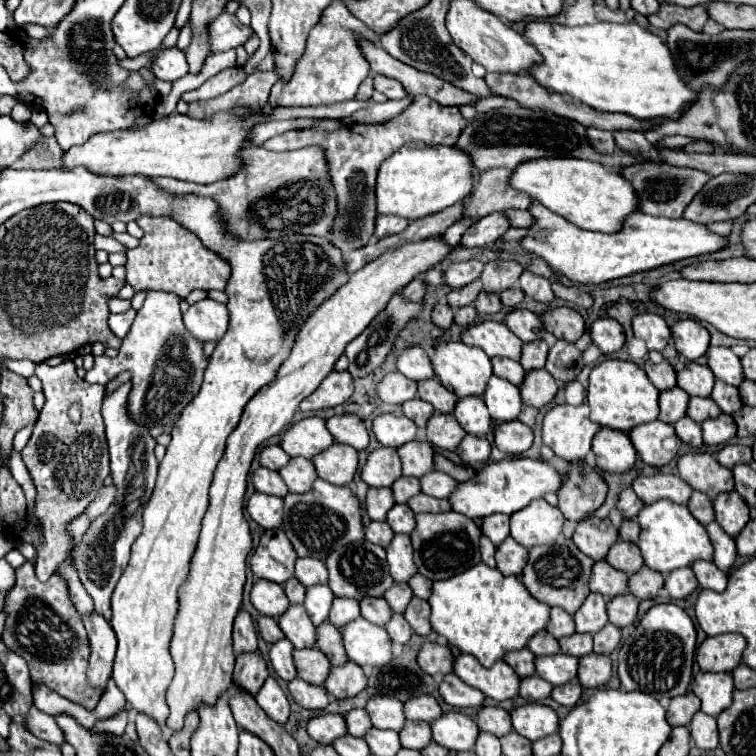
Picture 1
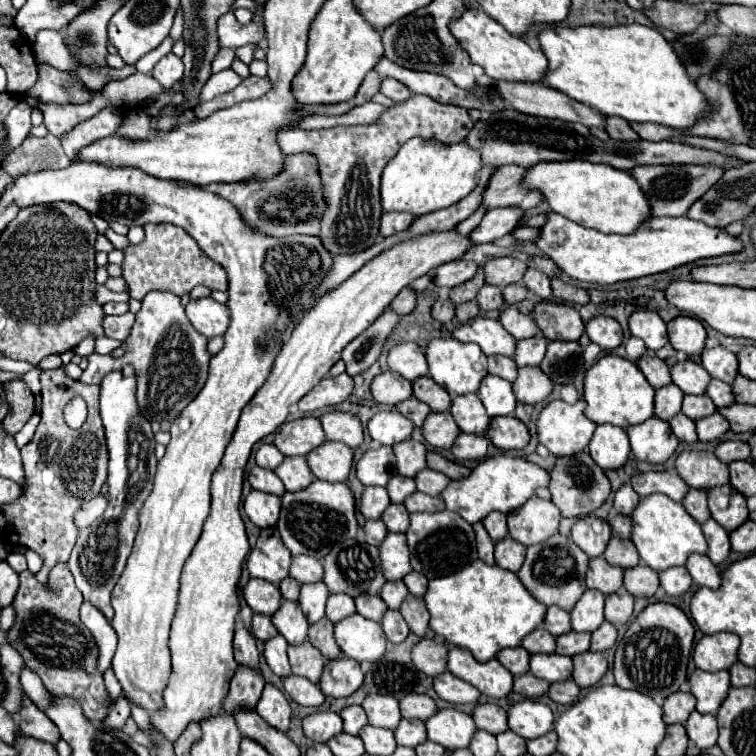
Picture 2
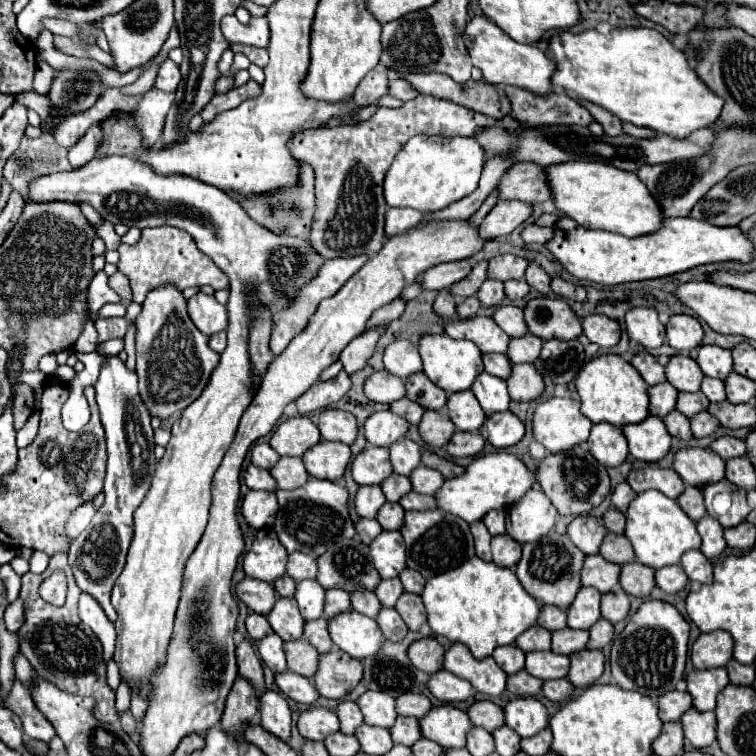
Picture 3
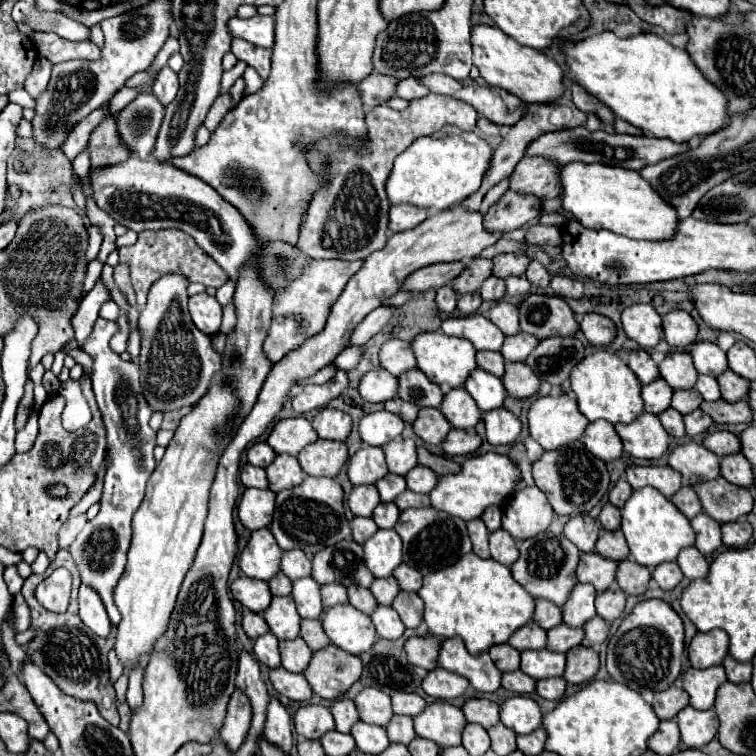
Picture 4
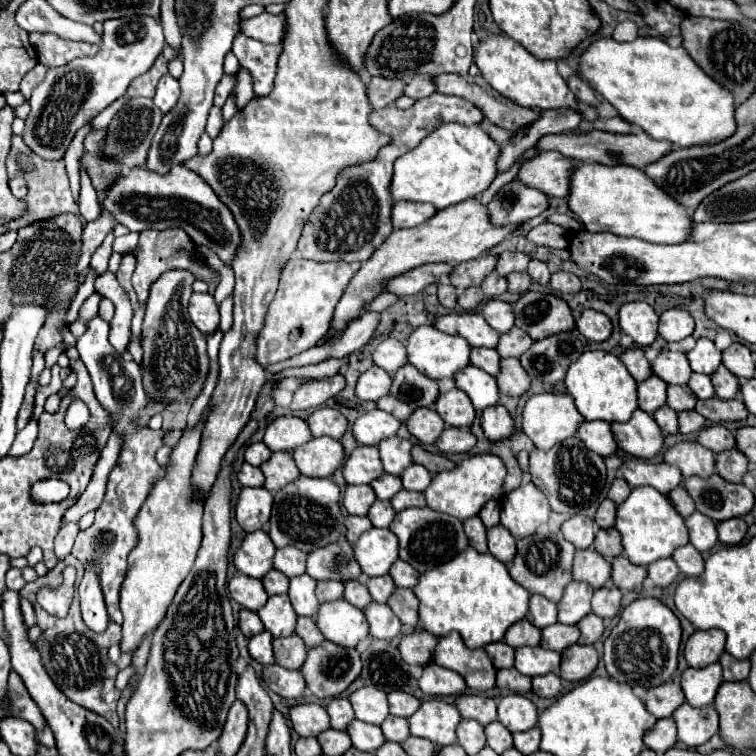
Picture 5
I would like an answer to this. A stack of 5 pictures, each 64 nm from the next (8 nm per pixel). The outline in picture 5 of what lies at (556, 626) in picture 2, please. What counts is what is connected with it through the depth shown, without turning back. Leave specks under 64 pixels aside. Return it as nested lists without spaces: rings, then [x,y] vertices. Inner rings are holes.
[[[532,594],[530,596],[530,610],[528,610],[528,622],[532,622],[534,626],[538,628],[544,628],[544,626],[550,626],[550,624],[556,624],[558,618],[556,618],[556,604],[550,602],[548,598],[540,596],[540,594]]]

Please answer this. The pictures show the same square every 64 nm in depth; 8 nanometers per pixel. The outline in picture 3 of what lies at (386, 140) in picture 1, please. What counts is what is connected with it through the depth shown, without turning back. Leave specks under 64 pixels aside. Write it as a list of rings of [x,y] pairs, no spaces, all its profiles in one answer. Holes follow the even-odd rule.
[[[420,94],[414,100],[408,100],[402,108],[384,108],[378,106],[378,110],[358,126],[336,126],[336,128],[320,128],[320,130],[308,130],[298,132],[290,138],[288,148],[290,152],[300,158],[302,162],[310,164],[316,174],[316,212],[312,228],[306,236],[310,242],[310,248],[326,258],[348,258],[348,256],[360,256],[360,254],[376,254],[384,246],[384,194],[382,194],[382,182],[384,176],[400,152],[400,148],[416,134],[426,136],[474,136],[476,124],[474,124],[474,110],[464,108],[460,104],[454,104],[450,100],[434,98]]]

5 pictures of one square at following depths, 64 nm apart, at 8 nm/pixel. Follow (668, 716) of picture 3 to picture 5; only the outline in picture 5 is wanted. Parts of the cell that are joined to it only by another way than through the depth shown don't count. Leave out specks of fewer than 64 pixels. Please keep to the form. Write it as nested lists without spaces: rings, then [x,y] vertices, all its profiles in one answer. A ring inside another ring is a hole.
[[[664,682],[656,688],[648,688],[646,690],[646,698],[644,698],[644,706],[648,708],[650,714],[654,714],[656,718],[668,718],[674,714],[674,710],[684,704],[684,692],[678,684],[674,682]]]

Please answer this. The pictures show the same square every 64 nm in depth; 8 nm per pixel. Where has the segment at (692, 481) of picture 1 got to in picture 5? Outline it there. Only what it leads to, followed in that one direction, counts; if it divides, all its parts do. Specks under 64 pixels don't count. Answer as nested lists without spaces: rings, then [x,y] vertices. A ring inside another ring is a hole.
[[[678,442],[664,452],[664,462],[678,466],[682,476],[708,478],[716,472],[714,452],[698,442]]]

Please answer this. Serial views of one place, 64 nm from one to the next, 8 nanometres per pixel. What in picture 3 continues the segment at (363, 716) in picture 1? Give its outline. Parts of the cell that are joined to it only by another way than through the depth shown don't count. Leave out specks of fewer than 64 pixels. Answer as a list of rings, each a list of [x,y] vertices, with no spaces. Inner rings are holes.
[[[350,700],[340,702],[334,712],[336,712],[338,720],[340,720],[340,732],[342,734],[354,734],[354,730],[364,722],[362,712],[360,712],[356,702],[350,702]]]

